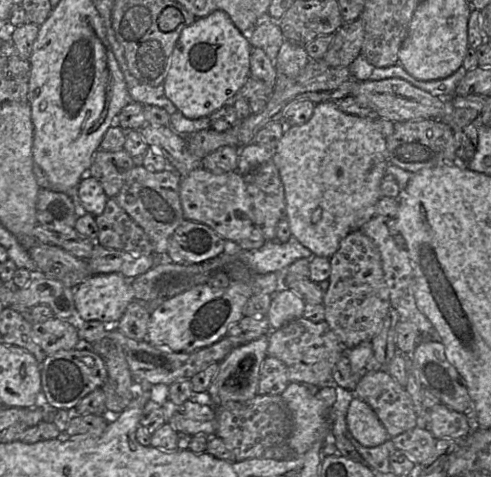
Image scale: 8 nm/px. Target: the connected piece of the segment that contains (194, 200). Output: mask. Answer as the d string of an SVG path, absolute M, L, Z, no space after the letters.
M201 166L181 178L179 195L185 220L209 226L226 241L237 244L255 228L246 183L237 171L214 174Z

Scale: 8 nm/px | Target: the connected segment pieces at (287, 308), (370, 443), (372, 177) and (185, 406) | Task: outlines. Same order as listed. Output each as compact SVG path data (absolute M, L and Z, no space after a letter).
M289 288L274 293L267 313L270 329L280 329L288 322L300 318L304 306L304 301Z
M359 398L350 400L346 423L353 437L365 447L376 447L390 439L373 409Z
M332 100L320 102L315 105L308 122L286 128L273 152L273 161L284 187L291 235L316 256L331 258L350 232L359 230L375 216L376 205L381 198L381 181L389 165L386 138L375 118L345 113Z
M168 399L161 407L165 413L165 423L176 432L183 432L192 437L198 434L212 437L216 434L217 421L212 404L187 400L177 405Z

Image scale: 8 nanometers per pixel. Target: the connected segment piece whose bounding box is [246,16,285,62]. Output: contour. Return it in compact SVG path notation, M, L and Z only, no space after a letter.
M270 16L259 19L259 23L246 37L252 48L263 49L273 62L285 41L278 21L273 20Z

